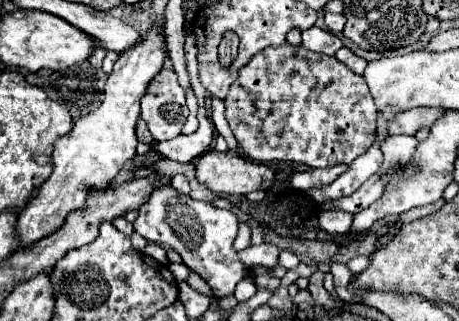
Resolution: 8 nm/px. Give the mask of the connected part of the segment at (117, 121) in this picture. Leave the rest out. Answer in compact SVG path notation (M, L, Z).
M152 27L146 39L142 39L142 43L134 47L134 51L126 51L126 55L118 57L114 71L106 81L104 101L94 113L96 117L78 119L72 131L54 143L54 155L52 155L54 171L48 177L48 181L38 189L36 199L32 199L18 217L16 229L22 239L22 245L30 245L50 235L50 231L62 227L70 211L82 207L82 203L86 203L86 199L94 191L108 187L122 169L122 165L136 155L136 145L138 145L136 121L140 117L140 99L146 93L150 79L156 73L160 73L164 59L166 59L166 43L158 27Z

